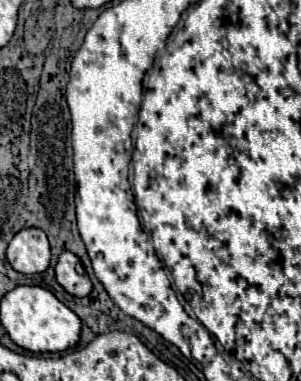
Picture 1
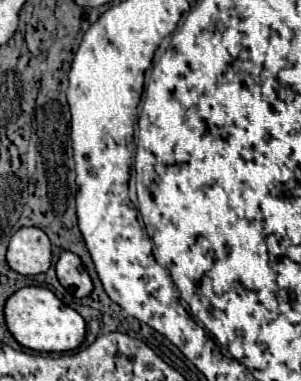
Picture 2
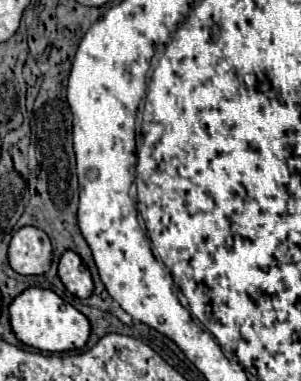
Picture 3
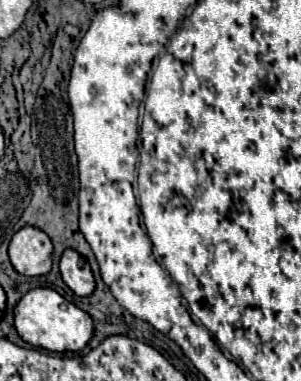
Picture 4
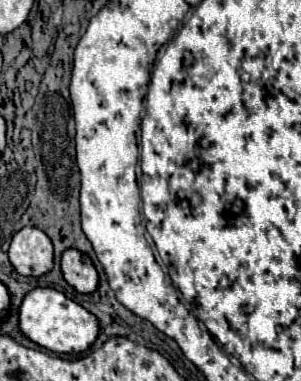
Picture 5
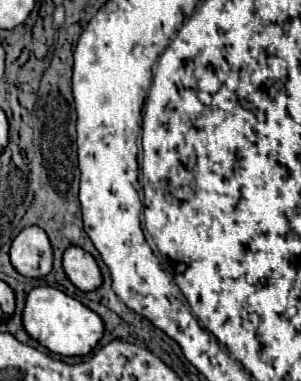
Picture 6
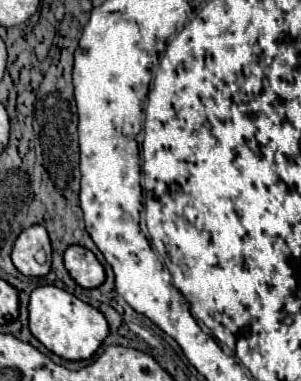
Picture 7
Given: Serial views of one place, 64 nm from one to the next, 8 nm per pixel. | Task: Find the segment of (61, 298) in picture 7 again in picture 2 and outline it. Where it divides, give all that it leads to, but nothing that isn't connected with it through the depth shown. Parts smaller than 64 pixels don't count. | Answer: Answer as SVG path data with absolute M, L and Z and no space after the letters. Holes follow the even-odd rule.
M26 286L14 292L4 308L6 324L12 336L26 348L36 352L68 352L78 348L86 338L84 318L56 298L48 288Z

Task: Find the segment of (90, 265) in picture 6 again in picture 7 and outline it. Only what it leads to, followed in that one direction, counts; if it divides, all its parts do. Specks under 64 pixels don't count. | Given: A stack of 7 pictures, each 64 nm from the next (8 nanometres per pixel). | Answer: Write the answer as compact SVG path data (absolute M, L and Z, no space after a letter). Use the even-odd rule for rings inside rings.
M70 246L64 252L64 264L66 264L66 270L70 272L70 276L82 288L96 288L106 280L104 266L84 246Z

